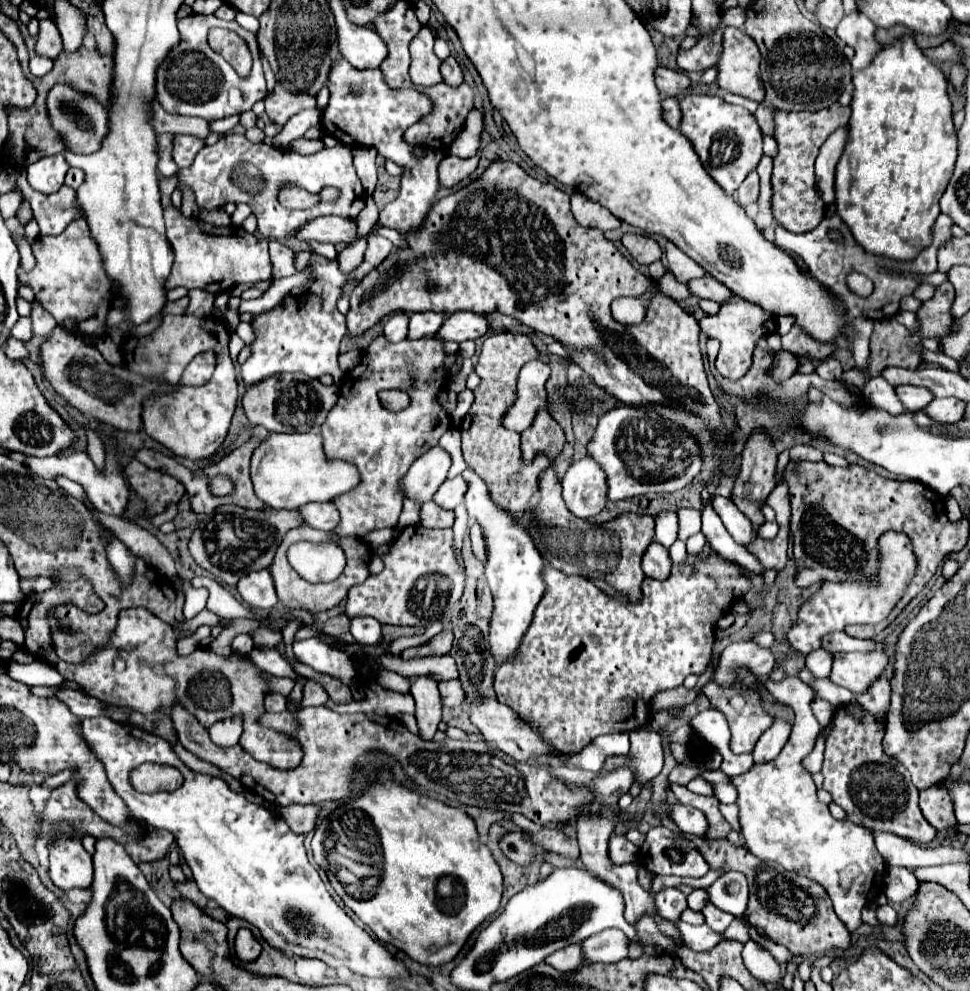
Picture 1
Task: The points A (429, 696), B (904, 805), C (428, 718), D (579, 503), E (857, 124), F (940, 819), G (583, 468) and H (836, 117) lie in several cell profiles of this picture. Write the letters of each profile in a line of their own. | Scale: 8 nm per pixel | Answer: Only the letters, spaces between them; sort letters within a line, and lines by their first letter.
A C
B
D G
E
F
H

